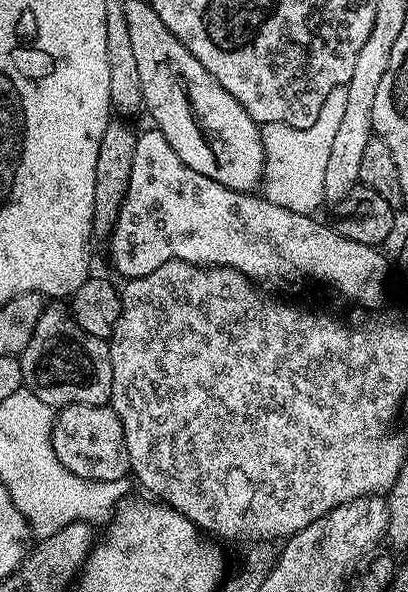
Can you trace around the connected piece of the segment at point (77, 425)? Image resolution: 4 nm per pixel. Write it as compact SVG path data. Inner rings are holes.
M73 404L62 407L55 415L51 443L57 460L61 460L73 476L94 482L121 482L128 477L131 465L125 448L125 432L117 412L110 405Z

